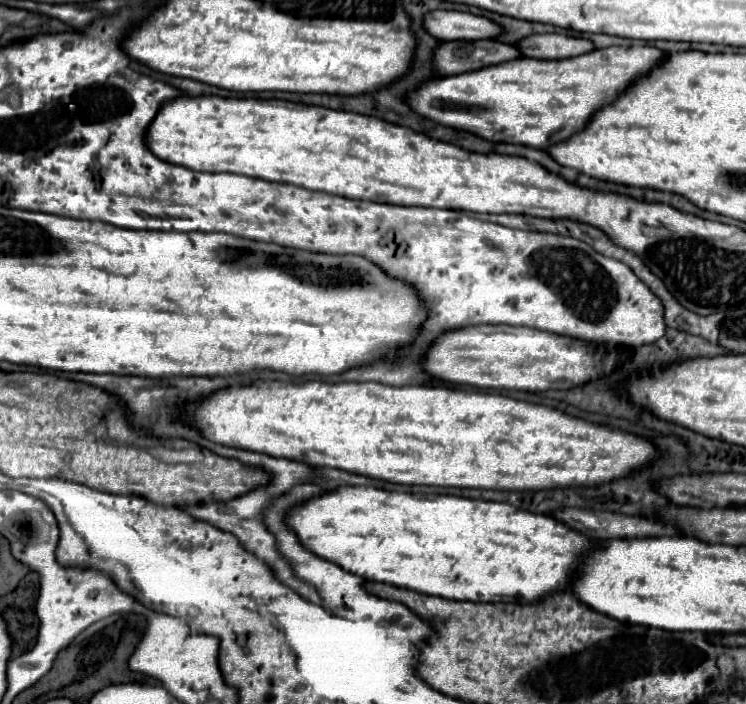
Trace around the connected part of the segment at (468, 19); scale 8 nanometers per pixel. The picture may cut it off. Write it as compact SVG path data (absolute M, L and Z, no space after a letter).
M435 10L423 16L423 28L437 40L485 40L495 38L501 28L487 18L457 12L457 10Z

